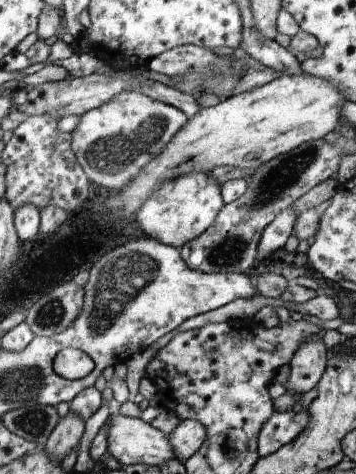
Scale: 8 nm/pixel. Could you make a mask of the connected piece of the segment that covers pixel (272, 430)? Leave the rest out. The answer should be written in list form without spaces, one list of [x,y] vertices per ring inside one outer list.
[[[294,391],[286,392],[294,397],[295,404],[290,411],[284,411],[284,413],[276,411],[270,417],[270,421],[266,421],[266,425],[262,427],[260,437],[258,437],[259,453],[262,457],[268,457],[284,445],[296,441],[310,423],[308,407],[302,408],[302,405],[298,403],[300,396]]]

